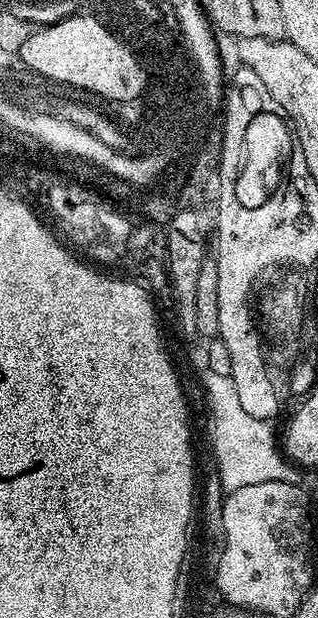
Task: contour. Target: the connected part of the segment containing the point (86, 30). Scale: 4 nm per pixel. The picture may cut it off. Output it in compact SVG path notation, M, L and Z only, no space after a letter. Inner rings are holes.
M70 17L44 25L23 42L18 55L30 70L51 79L52 83L76 86L79 92L95 90L110 98L131 98L131 94L139 91L139 66L131 62L131 54L115 38L107 38L104 30L99 30L96 22L74 22Z

